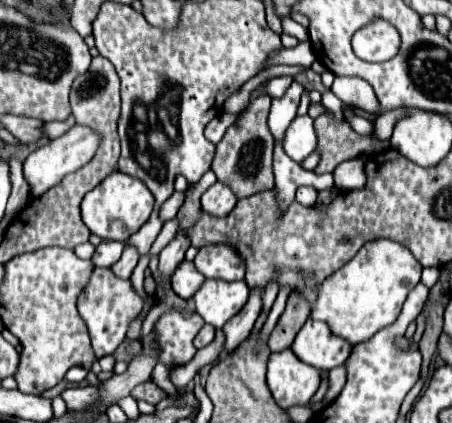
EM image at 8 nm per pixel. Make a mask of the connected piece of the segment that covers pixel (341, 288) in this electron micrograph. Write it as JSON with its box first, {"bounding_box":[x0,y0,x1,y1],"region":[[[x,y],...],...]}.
{"bounding_box":[310,238,420,346],"region":[[[384,238],[366,242],[346,266],[318,286],[318,298],[310,318],[326,322],[332,334],[348,340],[352,346],[366,342],[398,318],[408,292],[420,282],[420,272],[420,262],[398,242]]]}

